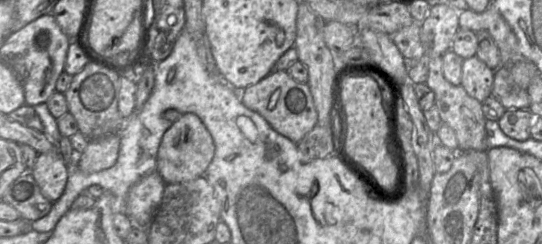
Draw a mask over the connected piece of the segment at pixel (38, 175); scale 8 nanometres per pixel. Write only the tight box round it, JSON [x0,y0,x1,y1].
[30,150,69,203]

